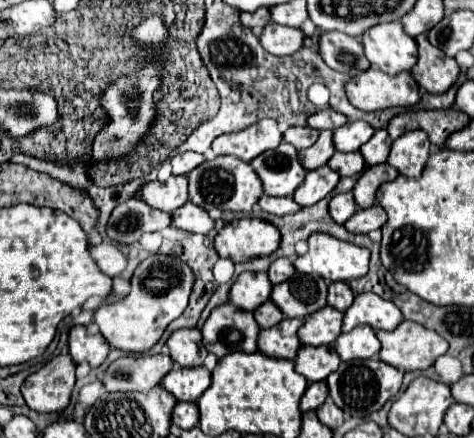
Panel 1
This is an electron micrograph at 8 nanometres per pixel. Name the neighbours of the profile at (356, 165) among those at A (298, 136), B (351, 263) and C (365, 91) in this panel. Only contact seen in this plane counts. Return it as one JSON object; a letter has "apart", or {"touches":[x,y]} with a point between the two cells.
{"A":"apart","B":"apart","C":"apart"}

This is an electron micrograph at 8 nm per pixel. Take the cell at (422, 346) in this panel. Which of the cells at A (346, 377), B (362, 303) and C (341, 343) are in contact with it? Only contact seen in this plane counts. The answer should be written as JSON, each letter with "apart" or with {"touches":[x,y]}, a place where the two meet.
{"A":{"touches":[390,364]},"B":{"touches":[389,330]},"C":{"touches":[379,342]}}

